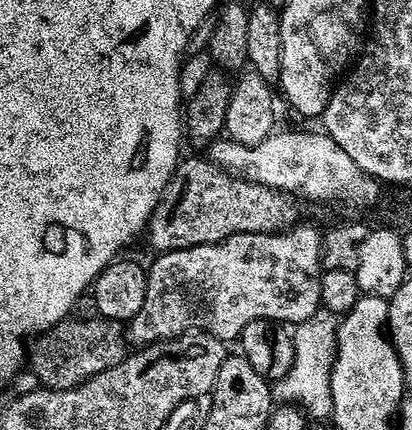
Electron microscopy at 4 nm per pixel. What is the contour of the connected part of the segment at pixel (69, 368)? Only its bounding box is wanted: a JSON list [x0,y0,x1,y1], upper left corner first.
[31,317,127,391]

